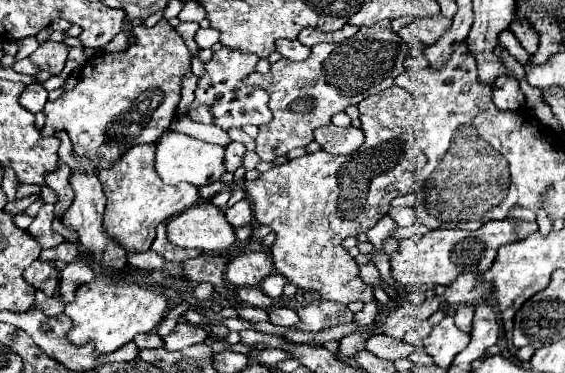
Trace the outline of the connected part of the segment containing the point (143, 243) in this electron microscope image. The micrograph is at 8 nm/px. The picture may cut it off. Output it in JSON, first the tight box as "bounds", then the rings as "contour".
{"bounds":[98,144,200,252],"contour":[[[156,144],[132,146],[126,152],[122,152],[116,162],[98,170],[98,178],[106,194],[104,228],[126,248],[126,252],[148,250],[154,242],[156,226],[160,222],[192,208],[200,200],[198,188],[192,184],[166,186],[164,182],[160,182],[160,176],[154,168],[154,150]]]}

